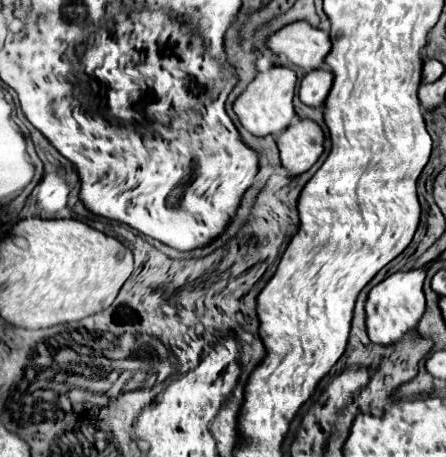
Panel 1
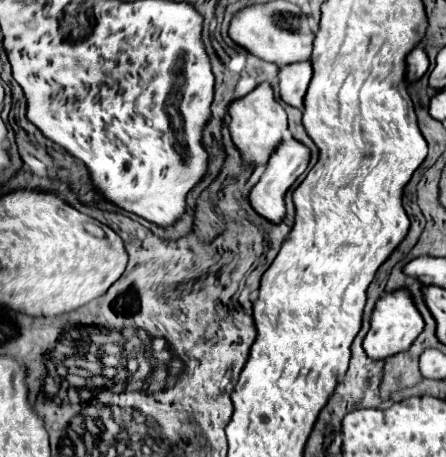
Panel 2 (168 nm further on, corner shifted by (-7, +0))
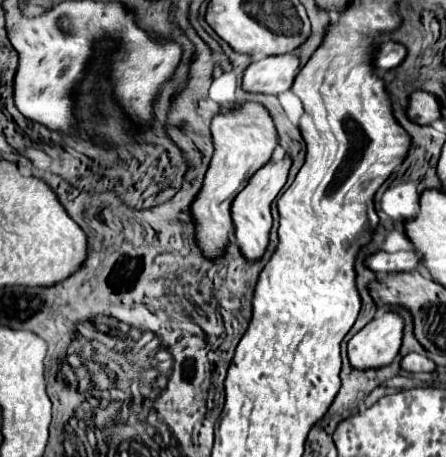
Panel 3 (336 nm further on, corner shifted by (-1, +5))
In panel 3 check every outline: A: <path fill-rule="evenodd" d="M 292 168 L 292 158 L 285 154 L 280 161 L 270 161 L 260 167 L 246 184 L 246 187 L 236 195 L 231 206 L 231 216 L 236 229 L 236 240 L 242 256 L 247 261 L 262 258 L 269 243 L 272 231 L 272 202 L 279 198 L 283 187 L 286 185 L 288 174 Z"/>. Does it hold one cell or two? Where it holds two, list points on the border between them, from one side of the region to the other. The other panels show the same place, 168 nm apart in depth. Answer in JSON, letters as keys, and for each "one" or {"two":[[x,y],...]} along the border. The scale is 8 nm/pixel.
{"A":"one"}

